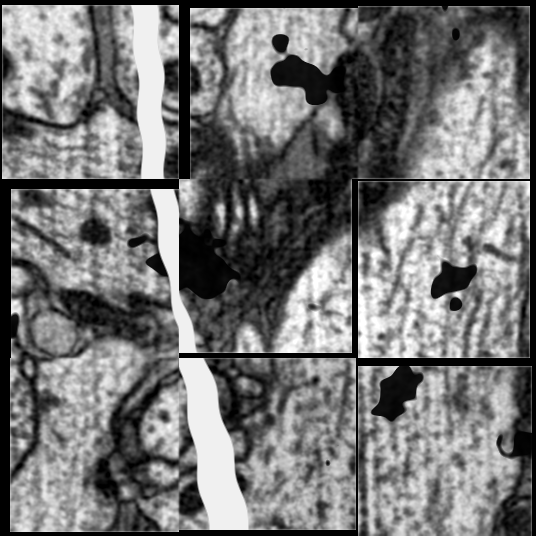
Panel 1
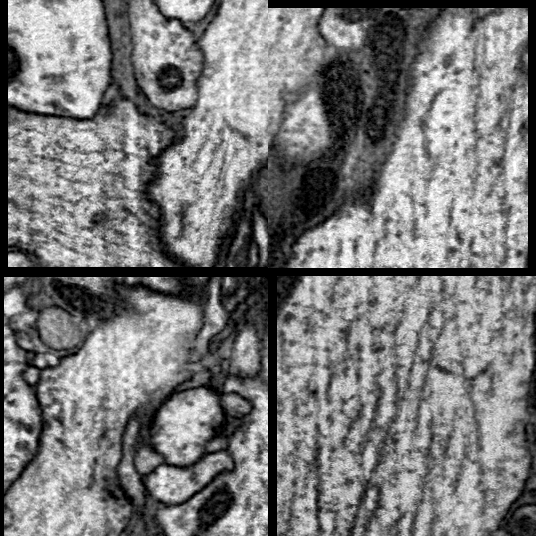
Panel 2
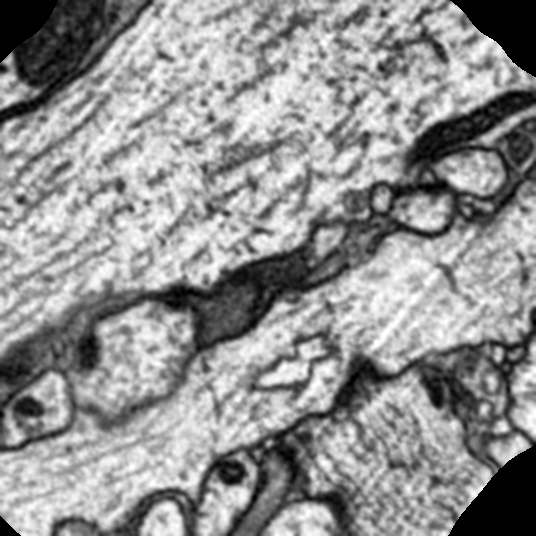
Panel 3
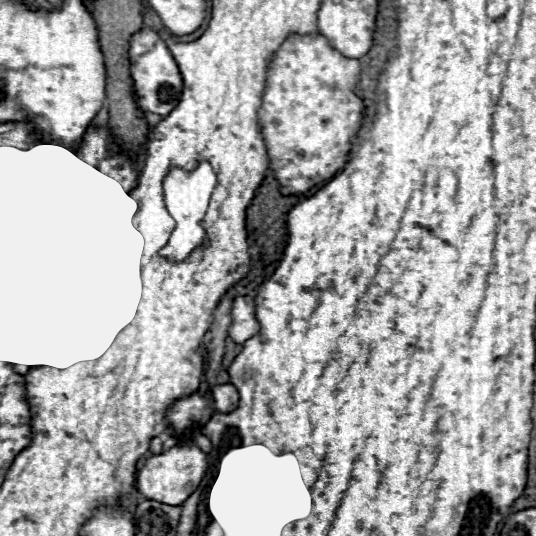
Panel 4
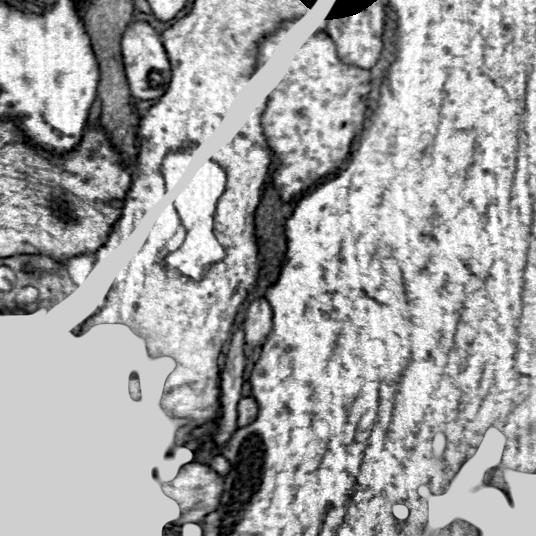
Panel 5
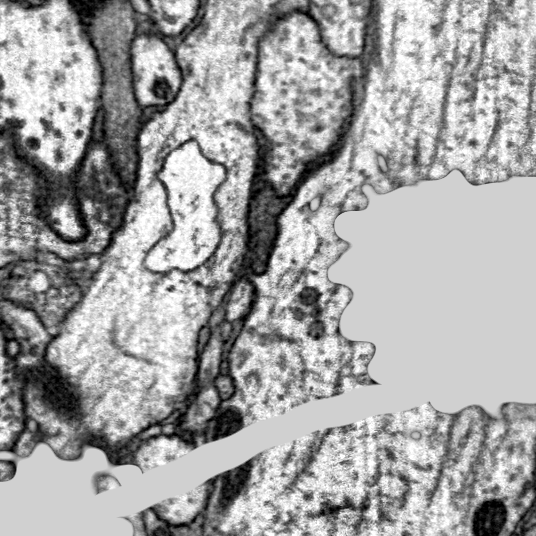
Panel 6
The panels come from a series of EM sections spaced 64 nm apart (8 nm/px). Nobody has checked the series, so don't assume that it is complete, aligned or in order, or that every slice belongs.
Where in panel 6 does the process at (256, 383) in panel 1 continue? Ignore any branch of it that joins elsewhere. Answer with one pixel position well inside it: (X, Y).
(224, 383)

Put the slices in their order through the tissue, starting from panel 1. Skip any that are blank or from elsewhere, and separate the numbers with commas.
1, 2, 3, 4, 5, 6

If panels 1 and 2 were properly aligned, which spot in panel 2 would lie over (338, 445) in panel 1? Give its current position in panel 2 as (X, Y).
(334, 463)

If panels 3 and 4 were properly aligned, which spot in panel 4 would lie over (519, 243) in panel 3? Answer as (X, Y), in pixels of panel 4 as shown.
(93, 449)

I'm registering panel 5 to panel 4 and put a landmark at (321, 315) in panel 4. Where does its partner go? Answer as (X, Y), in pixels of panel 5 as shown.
(334, 318)

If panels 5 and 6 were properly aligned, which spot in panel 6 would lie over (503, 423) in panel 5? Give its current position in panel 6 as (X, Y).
(492, 426)

